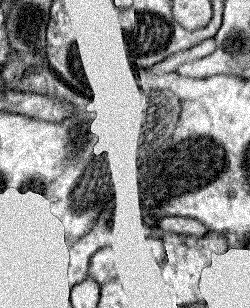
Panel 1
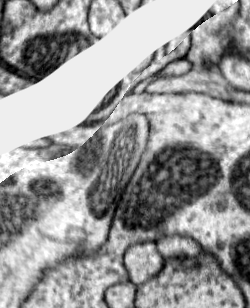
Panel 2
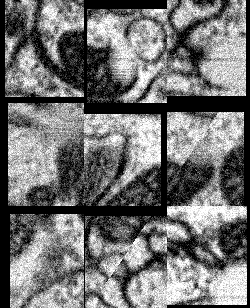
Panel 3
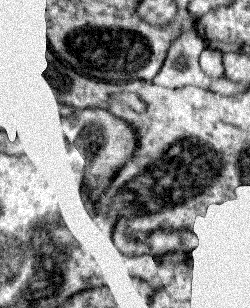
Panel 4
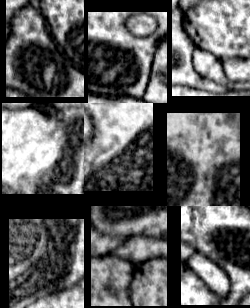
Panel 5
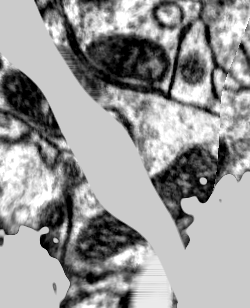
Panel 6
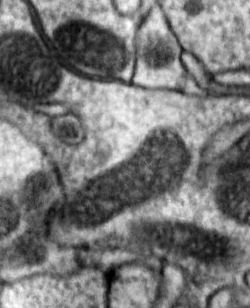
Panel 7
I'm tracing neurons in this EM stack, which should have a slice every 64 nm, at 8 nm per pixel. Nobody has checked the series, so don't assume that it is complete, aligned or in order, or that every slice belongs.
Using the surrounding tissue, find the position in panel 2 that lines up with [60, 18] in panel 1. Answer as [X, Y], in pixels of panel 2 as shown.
[19, 19]

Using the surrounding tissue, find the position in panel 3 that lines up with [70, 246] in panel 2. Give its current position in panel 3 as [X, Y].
[61, 253]

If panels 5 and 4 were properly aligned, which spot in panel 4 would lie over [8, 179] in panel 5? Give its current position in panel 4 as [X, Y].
[6, 229]

